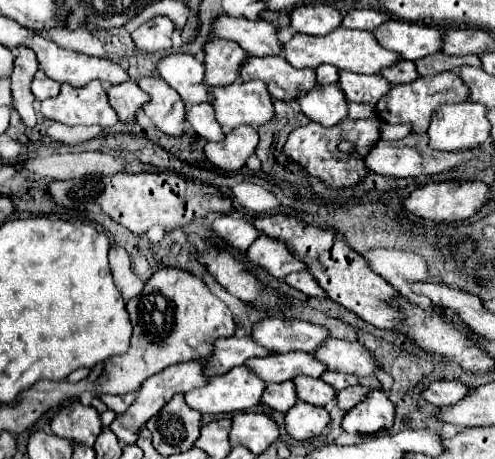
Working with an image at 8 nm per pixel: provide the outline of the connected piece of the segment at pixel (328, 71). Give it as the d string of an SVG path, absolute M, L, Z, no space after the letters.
M319 65L315 71L317 71L317 83L319 85L339 83L339 69L335 69L333 65Z

